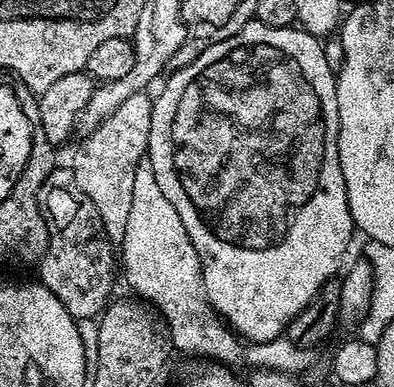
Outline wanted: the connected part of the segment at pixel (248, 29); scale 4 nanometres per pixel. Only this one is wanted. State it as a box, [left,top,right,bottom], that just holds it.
[146,19,354,343]

